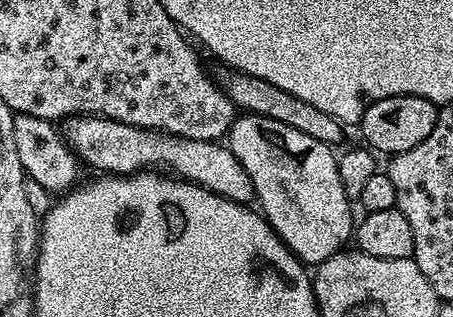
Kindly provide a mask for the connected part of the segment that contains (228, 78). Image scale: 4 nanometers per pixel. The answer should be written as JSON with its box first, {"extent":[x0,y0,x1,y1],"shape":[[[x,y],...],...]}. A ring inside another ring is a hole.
{"extent":[215,66,347,146],"shape":[[[228,66],[218,67],[215,79],[221,85],[221,89],[231,98],[234,109],[244,110],[246,113],[254,112],[263,118],[275,118],[275,122],[287,122],[295,130],[303,134],[311,134],[311,138],[319,138],[319,142],[330,146],[344,138],[347,132],[346,125],[336,120],[331,114],[323,114],[311,102],[303,102],[303,98],[295,98],[295,94],[287,94],[287,90],[279,90],[278,84],[263,82],[263,78],[255,78],[248,70],[240,72]]]}

